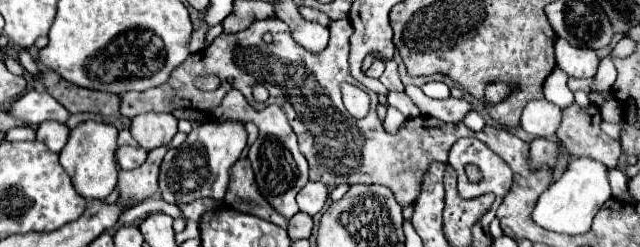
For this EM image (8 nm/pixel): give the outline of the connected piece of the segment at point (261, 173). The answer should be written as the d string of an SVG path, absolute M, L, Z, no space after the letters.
M232 89L218 109L214 109L212 115L218 115L214 121L238 121L238 123L254 123L258 127L258 139L248 147L248 161L252 163L254 175L256 175L256 185L262 193L262 197L286 219L298 213L296 205L296 195L298 191L308 183L308 161L304 155L298 151L296 135L288 125L288 119L284 111L278 105L268 105L262 111L254 109L240 91Z

